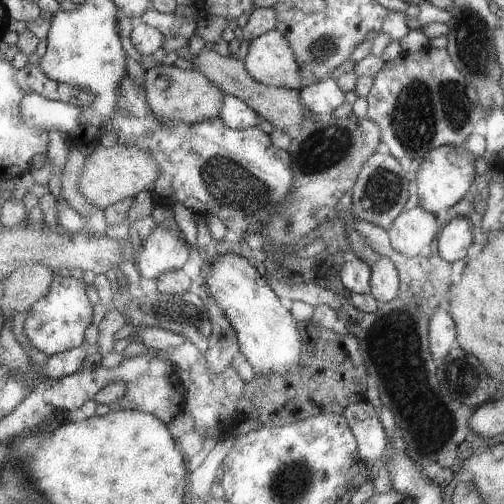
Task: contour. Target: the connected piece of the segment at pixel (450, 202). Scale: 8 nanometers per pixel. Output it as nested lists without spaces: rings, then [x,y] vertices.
[[[445,145],[432,150],[423,161],[416,173],[418,205],[427,212],[438,215],[441,211],[448,211],[465,198],[473,186],[476,175],[476,160],[465,145]]]

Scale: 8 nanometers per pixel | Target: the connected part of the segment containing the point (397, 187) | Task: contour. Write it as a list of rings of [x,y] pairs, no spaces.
[[[382,149],[372,156],[361,169],[360,176],[350,191],[352,197],[351,216],[389,228],[402,214],[409,202],[409,172],[403,170],[399,160]]]

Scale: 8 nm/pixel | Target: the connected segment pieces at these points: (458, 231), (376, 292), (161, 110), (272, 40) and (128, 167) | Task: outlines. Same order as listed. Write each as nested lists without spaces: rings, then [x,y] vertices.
[[[456,217],[449,221],[438,234],[438,251],[447,262],[455,262],[467,256],[473,244],[473,227],[467,217]]]
[[[382,256],[379,262],[372,264],[370,293],[383,304],[397,300],[399,274],[395,264],[387,256]]]
[[[177,64],[157,65],[144,73],[148,104],[161,120],[183,120],[183,122],[203,122],[221,118],[227,94],[213,84],[208,76],[197,69],[183,69]]]
[[[276,28],[250,44],[244,63],[249,74],[263,84],[300,91],[305,87],[296,53],[288,38]]]
[[[122,141],[111,147],[100,145],[85,159],[79,174],[78,190],[93,206],[103,210],[125,198],[134,199],[142,192],[149,192],[161,178],[161,174],[161,164],[153,156],[153,152],[145,150],[139,144]]]

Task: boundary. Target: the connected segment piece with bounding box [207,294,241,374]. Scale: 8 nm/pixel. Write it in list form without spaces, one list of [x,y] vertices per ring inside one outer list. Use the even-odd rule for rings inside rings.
[[[207,294],[207,308],[212,320],[212,338],[209,340],[207,360],[209,370],[221,374],[229,368],[237,354],[241,352],[241,344],[233,326],[229,324],[223,310],[219,310],[217,302]]]

